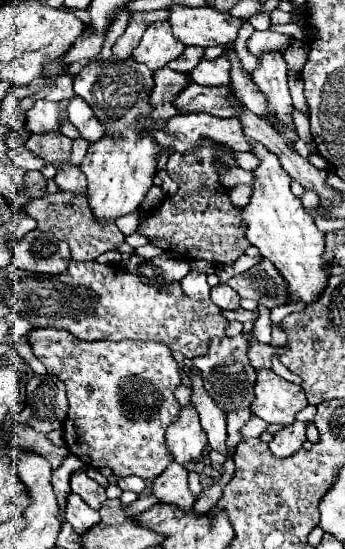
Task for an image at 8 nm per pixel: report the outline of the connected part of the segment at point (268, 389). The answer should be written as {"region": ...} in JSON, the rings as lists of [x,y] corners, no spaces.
{"region":[[[273,370],[257,372],[255,400],[251,410],[267,424],[289,426],[295,414],[307,406],[307,396],[301,386],[277,376]]]}

